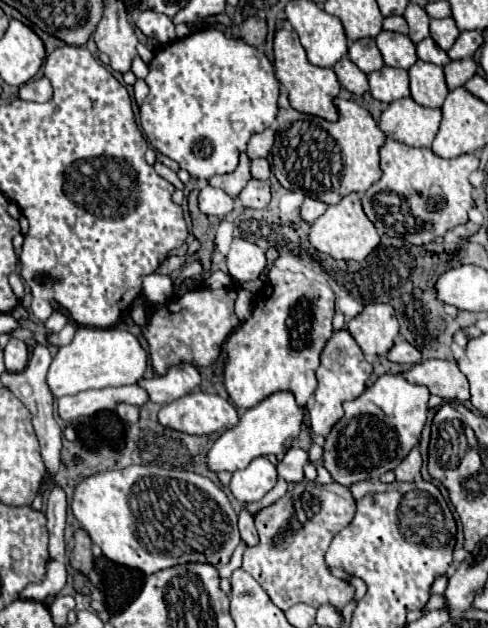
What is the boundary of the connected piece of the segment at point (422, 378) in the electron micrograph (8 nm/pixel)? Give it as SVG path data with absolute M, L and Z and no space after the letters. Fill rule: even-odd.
M425 360L413 364L405 372L405 378L413 384L429 388L431 394L437 394L443 400L459 400L459 402L469 400L469 382L455 362Z

